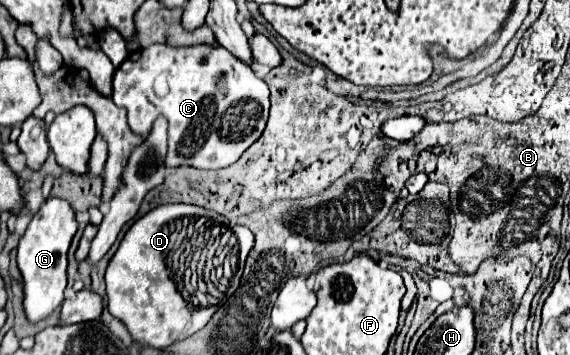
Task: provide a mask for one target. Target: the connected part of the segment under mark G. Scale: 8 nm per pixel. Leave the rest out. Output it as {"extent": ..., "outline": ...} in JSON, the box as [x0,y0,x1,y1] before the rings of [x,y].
{"extent":[17,198,77,324],"outline":[[[47,198],[19,240],[17,264],[23,274],[23,310],[31,324],[53,314],[63,302],[67,286],[67,250],[77,232],[73,208],[61,198]]]}

